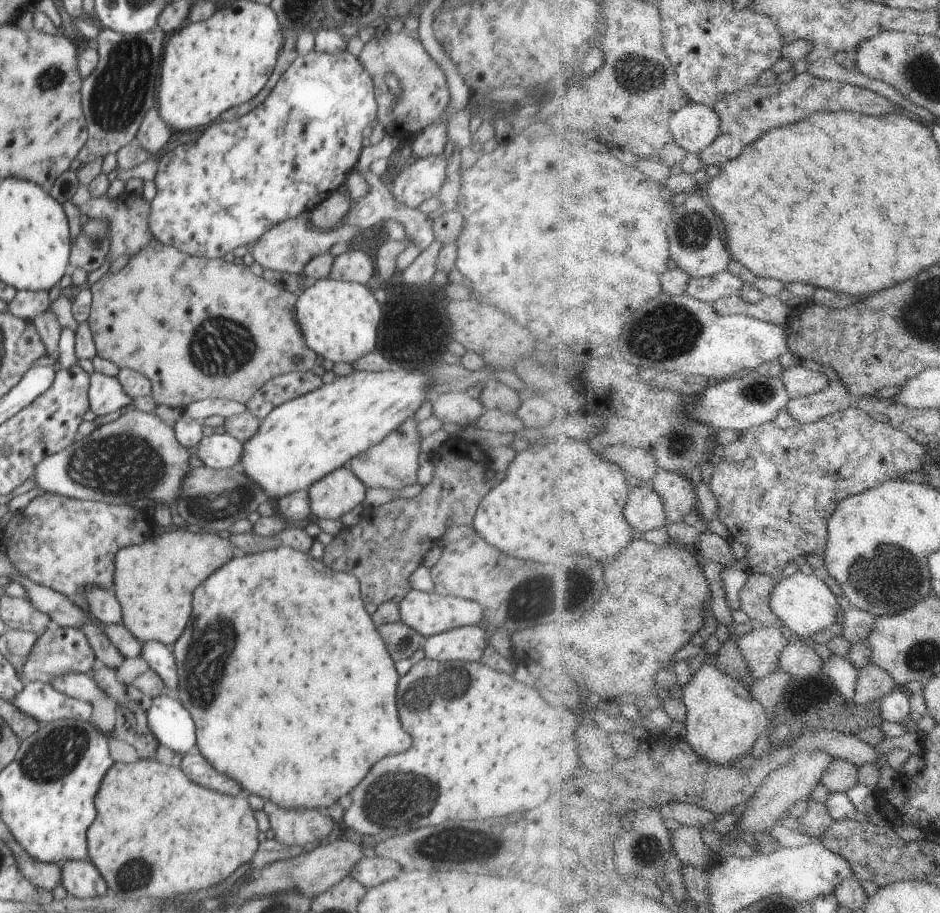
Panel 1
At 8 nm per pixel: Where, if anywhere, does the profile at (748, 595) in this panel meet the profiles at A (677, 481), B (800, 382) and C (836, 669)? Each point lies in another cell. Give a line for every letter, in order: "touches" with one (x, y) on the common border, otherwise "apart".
A: apart
B: apart
C: apart

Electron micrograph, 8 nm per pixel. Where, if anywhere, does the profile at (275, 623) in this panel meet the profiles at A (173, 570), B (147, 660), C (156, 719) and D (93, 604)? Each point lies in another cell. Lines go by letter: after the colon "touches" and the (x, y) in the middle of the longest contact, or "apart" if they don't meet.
A: touches (192, 599)
B: touches (176, 666)
C: touches (191, 719)
D: apart

